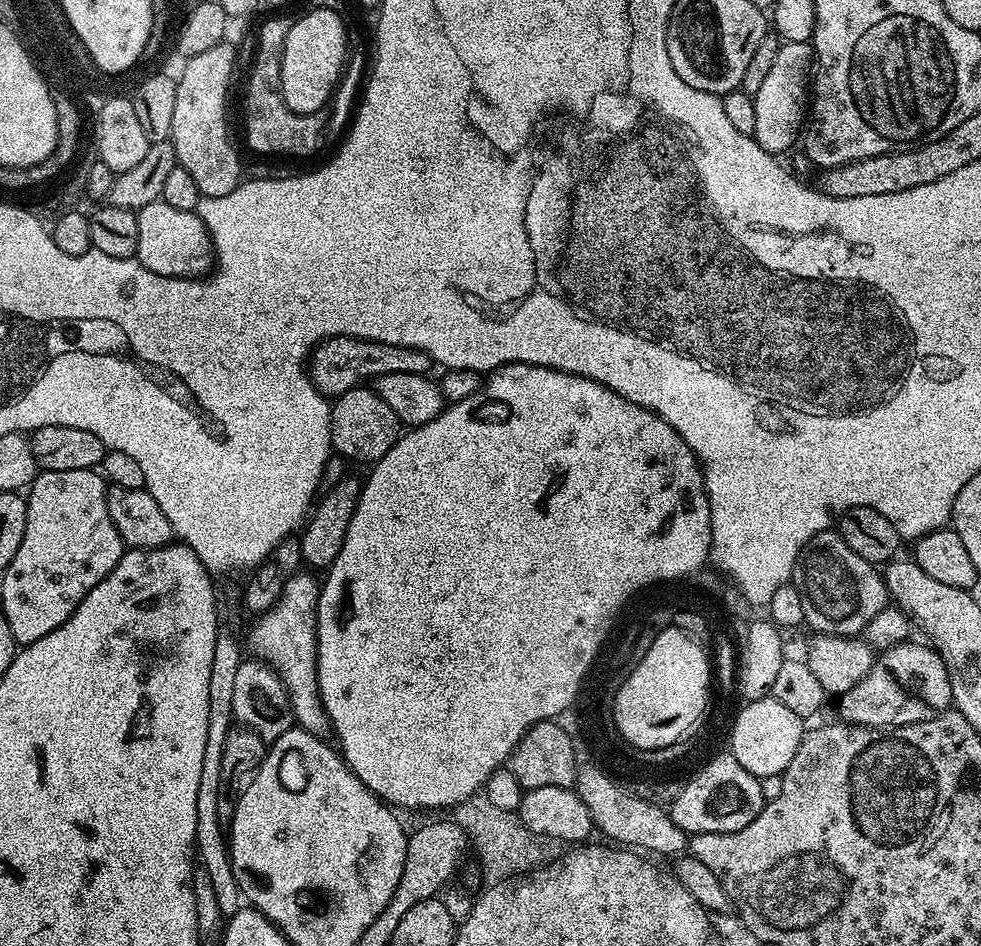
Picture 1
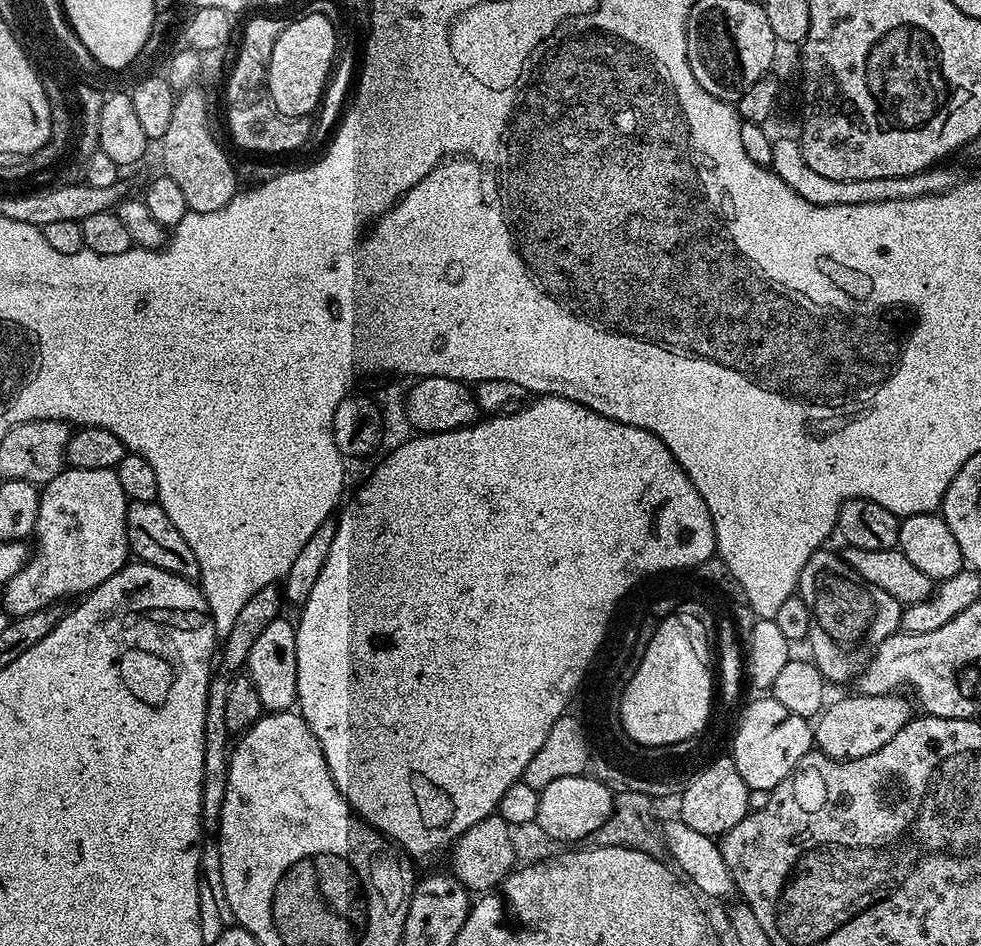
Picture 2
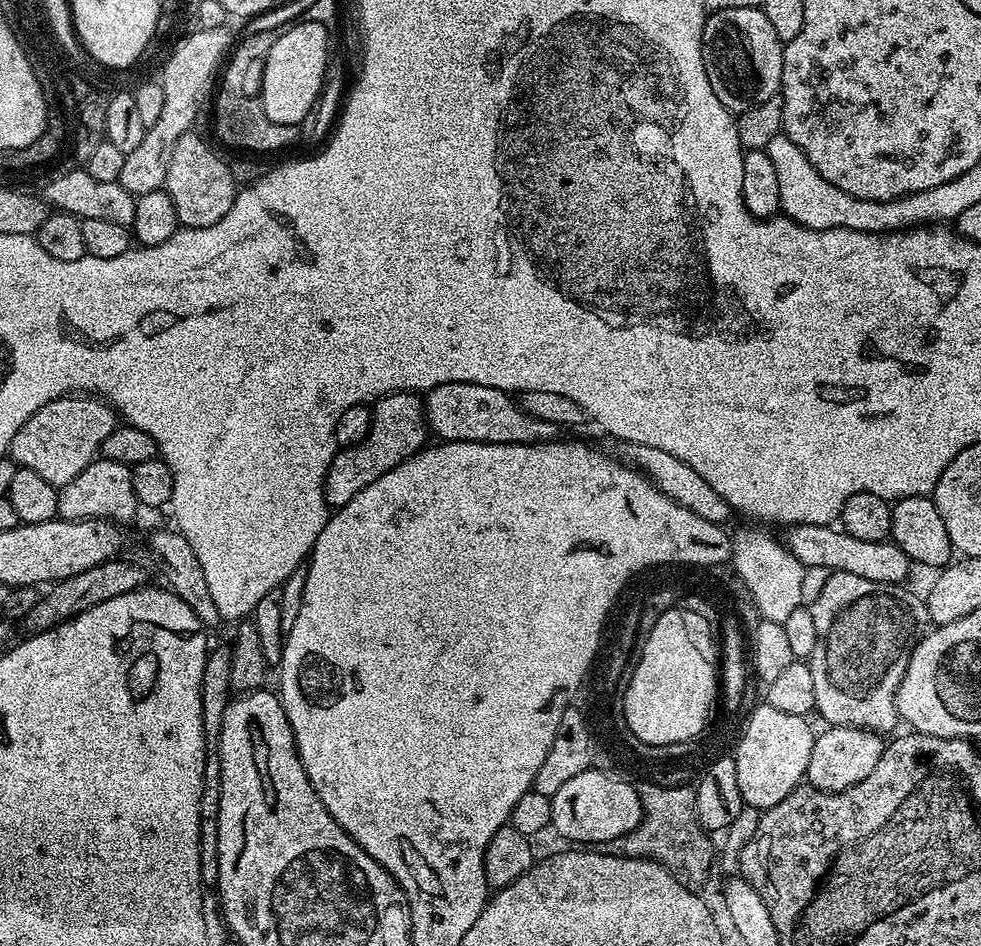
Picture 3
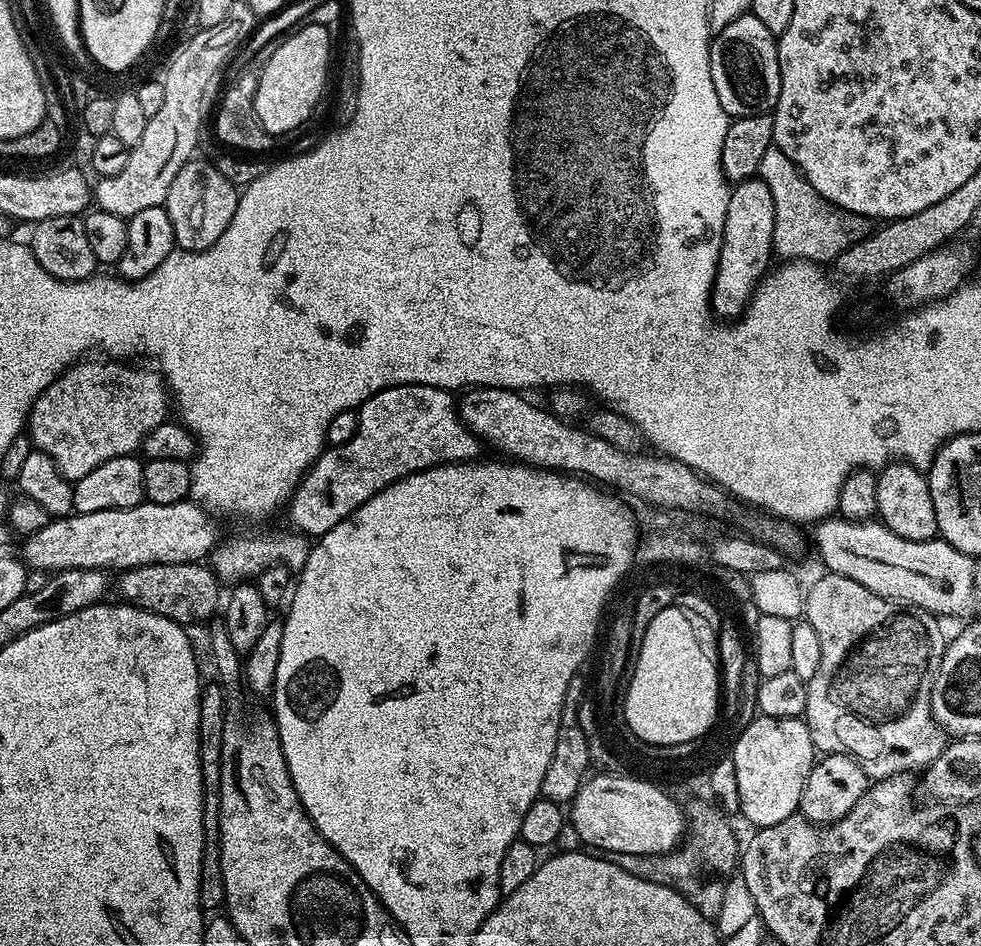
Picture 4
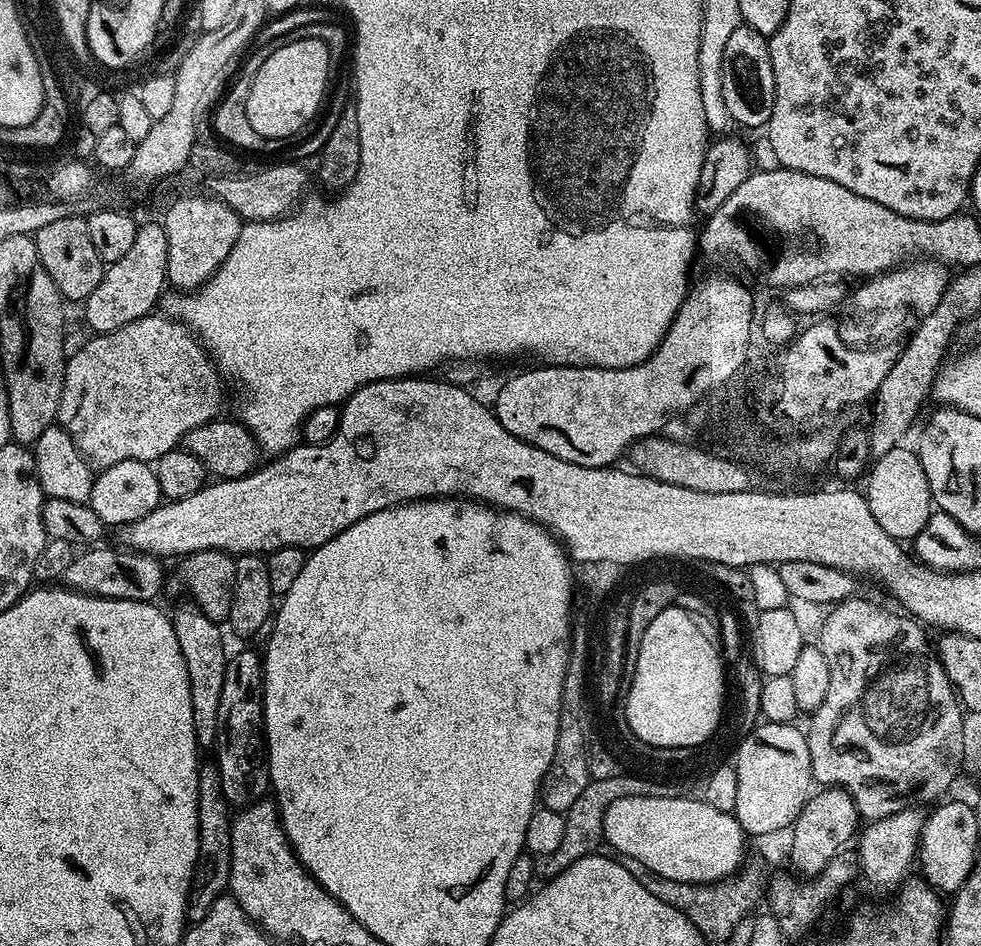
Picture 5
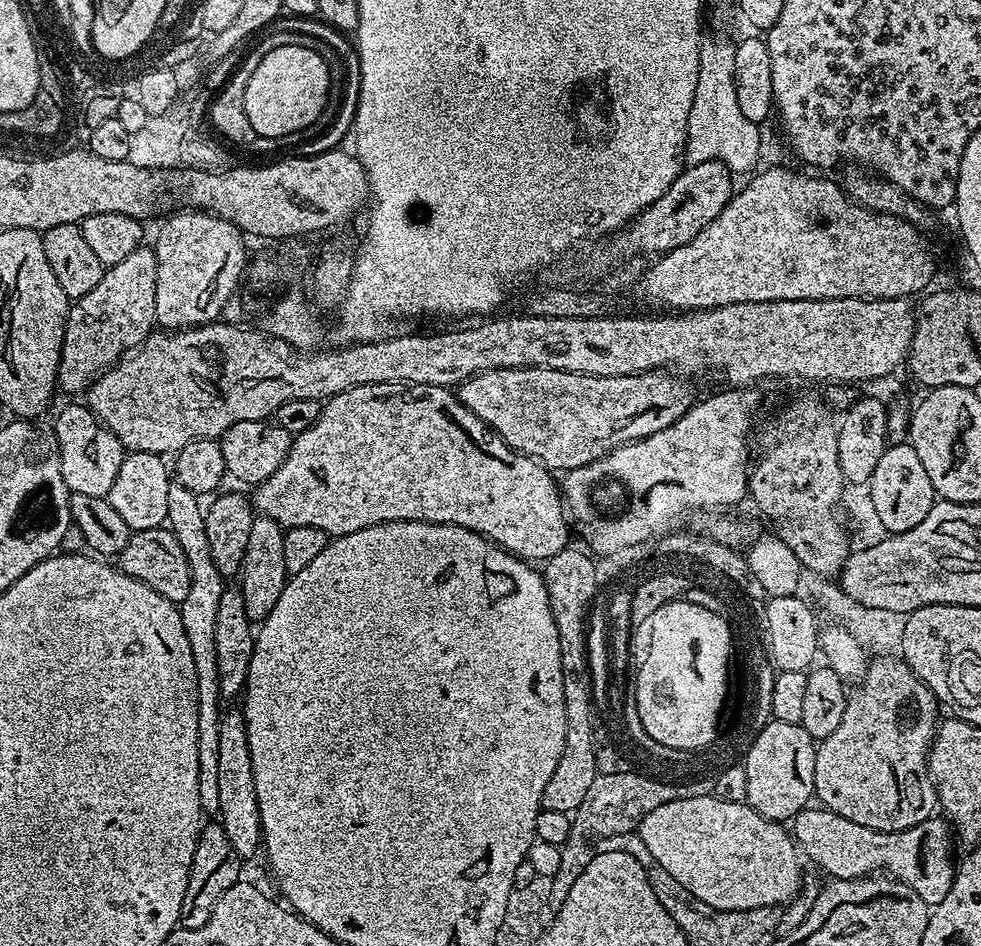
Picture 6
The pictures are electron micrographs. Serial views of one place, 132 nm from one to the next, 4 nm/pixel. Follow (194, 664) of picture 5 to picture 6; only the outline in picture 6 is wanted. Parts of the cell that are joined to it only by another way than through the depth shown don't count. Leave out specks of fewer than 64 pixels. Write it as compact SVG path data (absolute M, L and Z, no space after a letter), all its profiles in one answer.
M173 482L168 495L166 527L178 538L182 554L190 566L190 590L179 604L182 627L190 642L190 654L194 654L194 674L198 682L198 798L205 813L218 813L218 734L222 701L218 682L218 653L214 650L214 622L218 622L218 602L224 593L226 582L214 566L212 547L208 541L209 525L206 512L200 509L201 501L186 486Z

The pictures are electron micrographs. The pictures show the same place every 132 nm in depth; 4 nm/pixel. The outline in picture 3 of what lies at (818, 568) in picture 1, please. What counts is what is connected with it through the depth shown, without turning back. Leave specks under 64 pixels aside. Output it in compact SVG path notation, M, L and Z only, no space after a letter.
M828 572L825 575L824 585L820 588L820 593L813 600L810 600L810 607L814 614L814 626L818 629L818 643L814 645L814 654L807 661L810 666L810 674L814 674L814 702L816 703L815 711L821 712L828 719L827 723L832 726L855 726L859 720L862 720L862 712L858 710L858 698L866 694L872 686L878 684L880 678L886 678L884 674L898 674L902 662L898 662L900 656L898 652L912 652L912 649L918 637L929 627L928 606L923 599L920 600L912 592L907 592L907 587L898 584L879 584L870 582L870 578L858 578L858 574L846 574L845 572Z

